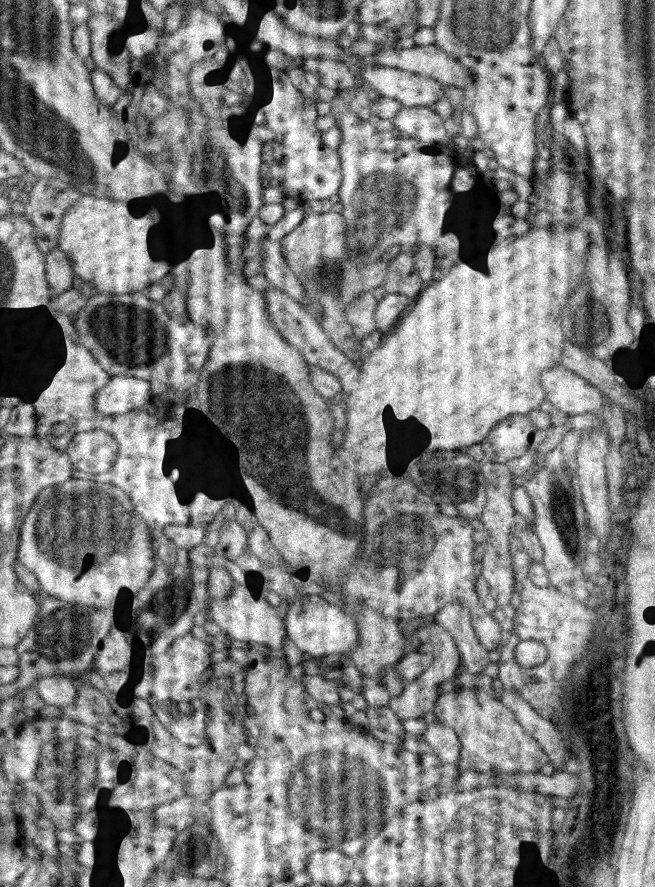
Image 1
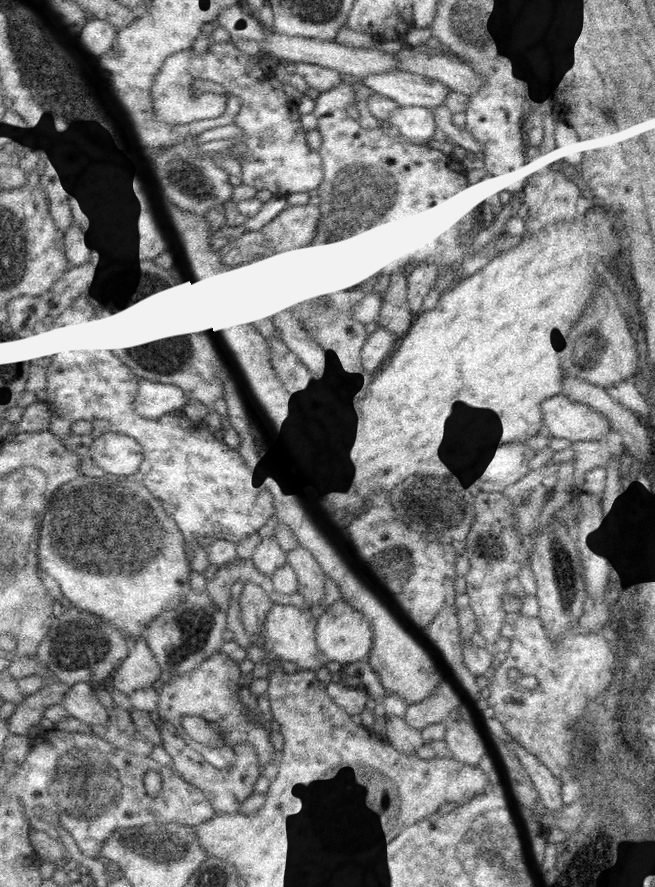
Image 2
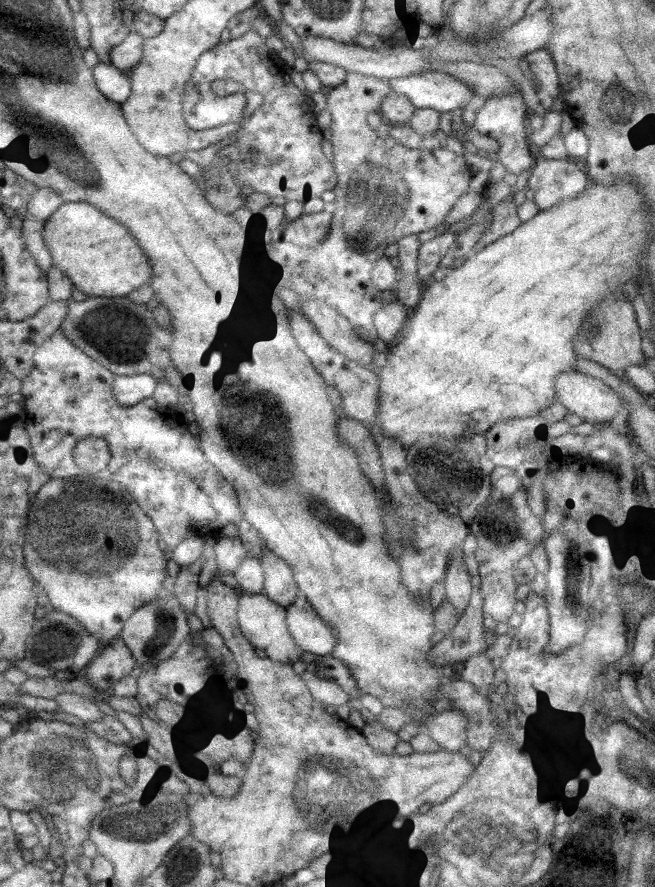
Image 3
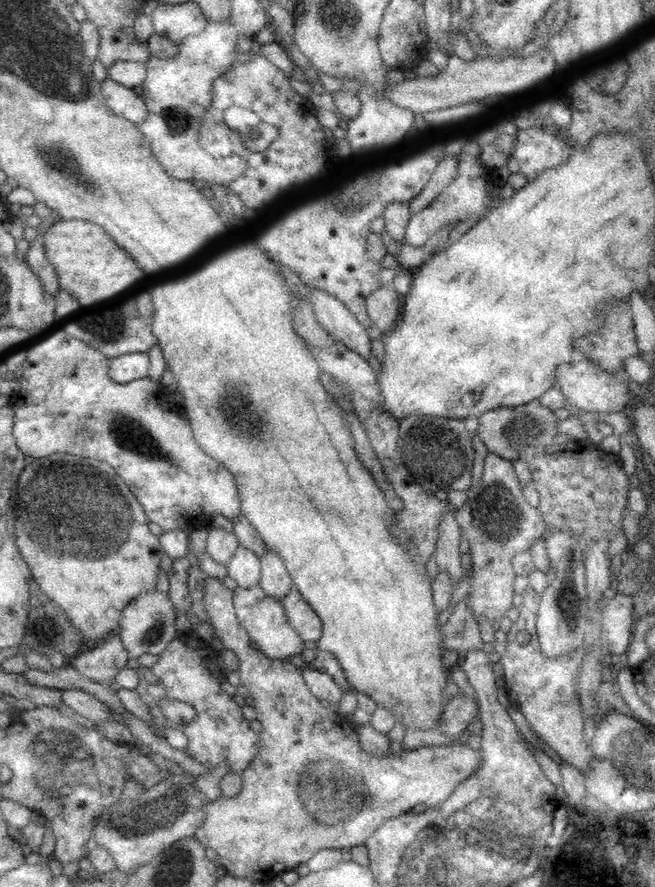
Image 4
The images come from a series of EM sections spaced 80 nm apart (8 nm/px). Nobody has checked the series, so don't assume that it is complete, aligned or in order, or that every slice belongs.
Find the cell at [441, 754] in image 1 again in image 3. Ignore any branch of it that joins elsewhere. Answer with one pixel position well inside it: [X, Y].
[448, 728]

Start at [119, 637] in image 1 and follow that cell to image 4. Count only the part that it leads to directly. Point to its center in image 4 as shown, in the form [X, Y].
[104, 664]

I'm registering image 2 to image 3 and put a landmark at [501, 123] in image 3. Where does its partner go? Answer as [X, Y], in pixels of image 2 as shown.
[491, 124]

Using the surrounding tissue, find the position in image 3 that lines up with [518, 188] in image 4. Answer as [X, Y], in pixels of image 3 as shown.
[530, 212]

